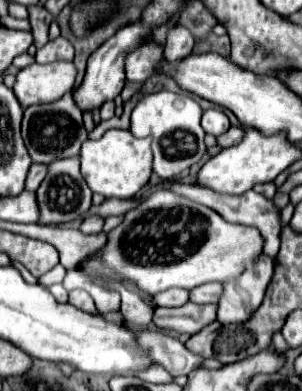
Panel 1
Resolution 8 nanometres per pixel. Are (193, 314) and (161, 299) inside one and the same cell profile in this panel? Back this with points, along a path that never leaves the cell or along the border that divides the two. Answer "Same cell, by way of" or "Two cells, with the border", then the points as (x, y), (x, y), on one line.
Two cells, with the border (157, 307), (181, 307), (189, 302)

